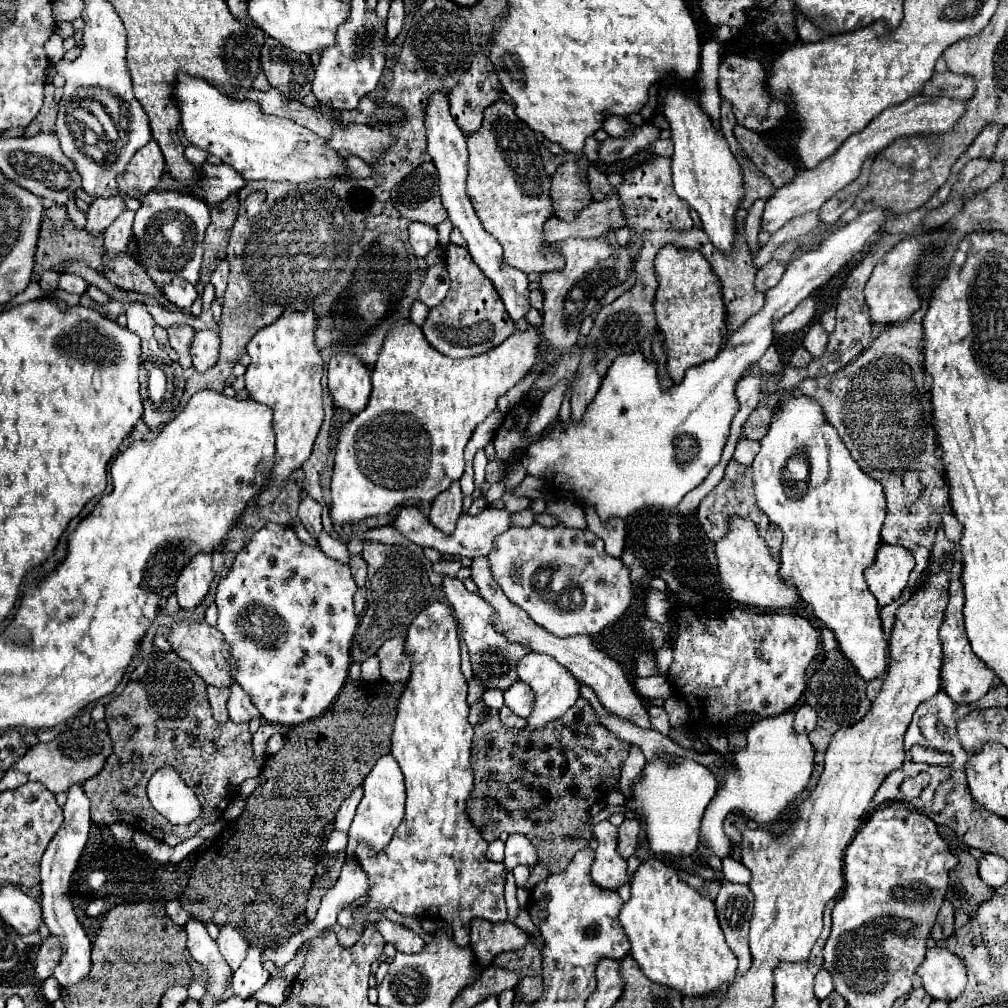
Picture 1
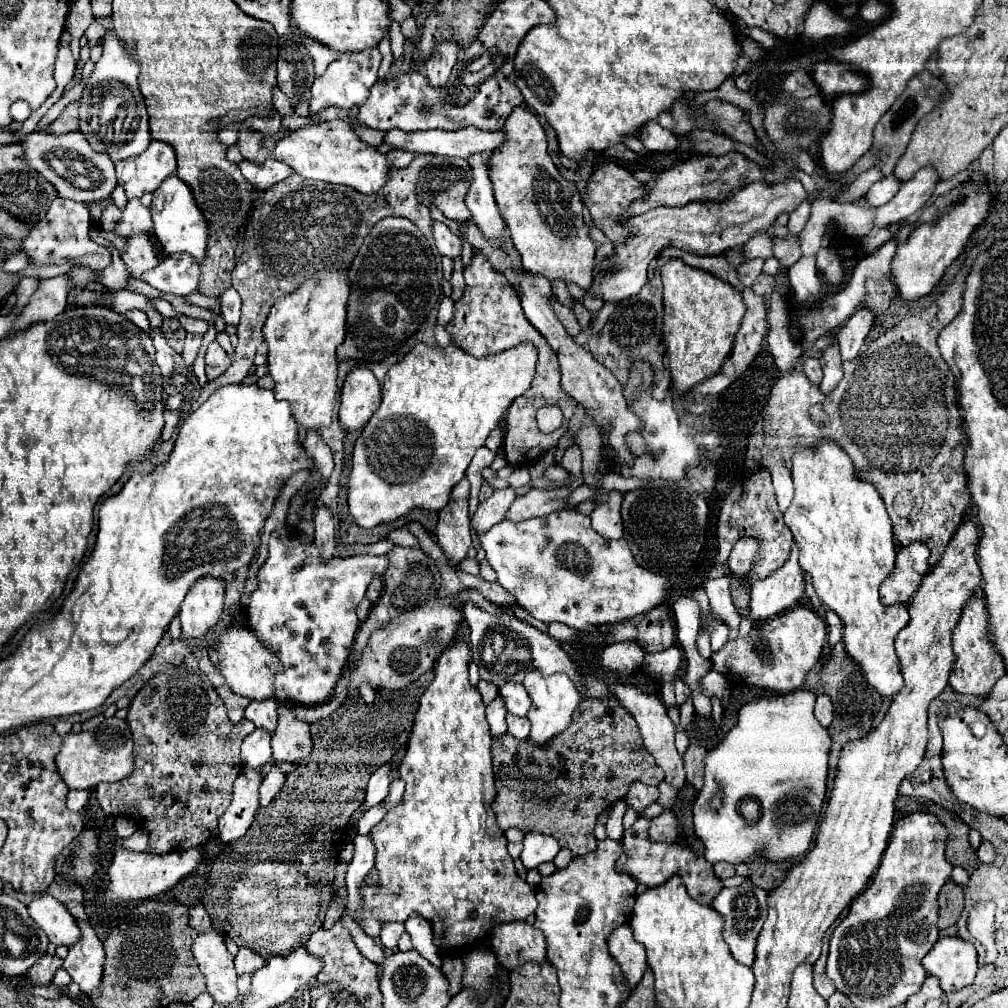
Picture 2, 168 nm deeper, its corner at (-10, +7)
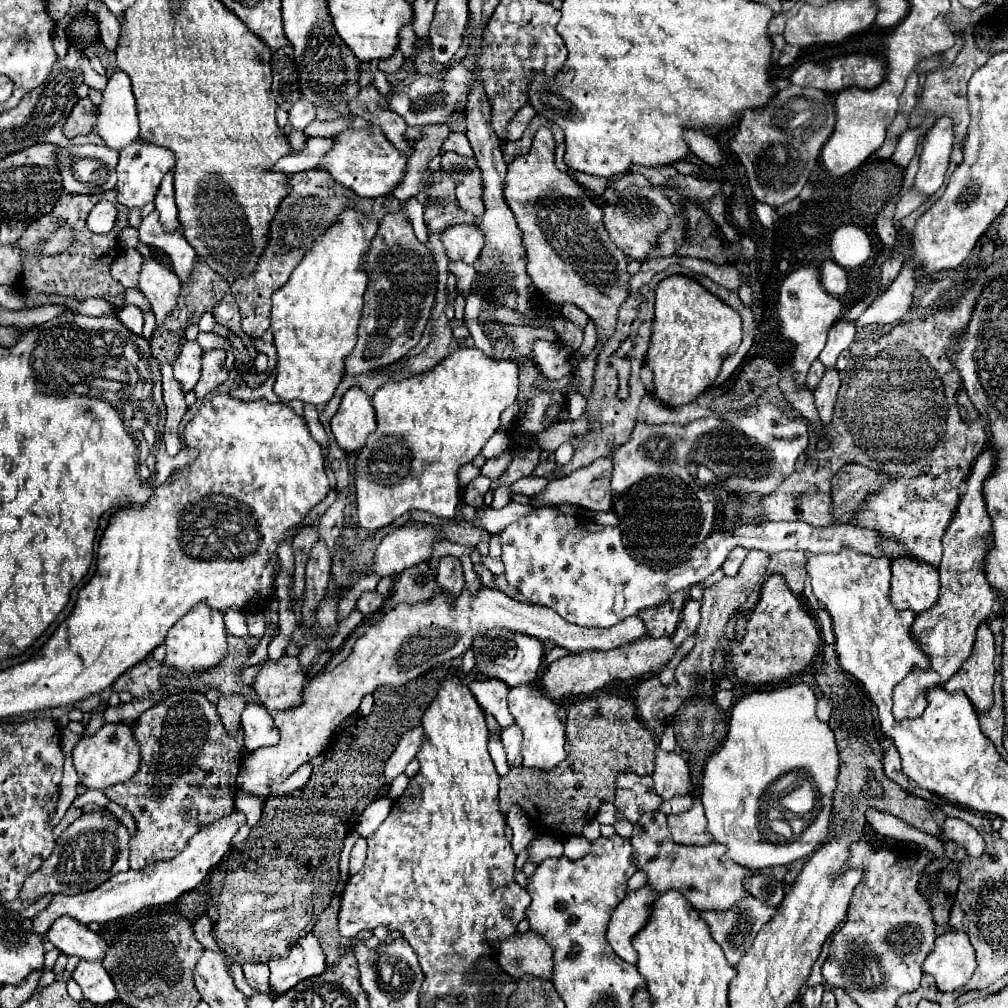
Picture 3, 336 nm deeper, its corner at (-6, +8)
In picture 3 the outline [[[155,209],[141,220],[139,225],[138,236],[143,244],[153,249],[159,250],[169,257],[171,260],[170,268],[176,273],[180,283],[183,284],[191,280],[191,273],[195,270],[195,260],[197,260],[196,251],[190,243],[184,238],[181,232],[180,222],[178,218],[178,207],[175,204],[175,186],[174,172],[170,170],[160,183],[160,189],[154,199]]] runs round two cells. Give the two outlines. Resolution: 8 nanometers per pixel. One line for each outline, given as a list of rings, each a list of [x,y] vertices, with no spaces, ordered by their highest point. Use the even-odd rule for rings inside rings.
[[[170,170],[160,183],[154,199],[155,209],[160,213],[160,222],[167,231],[181,229],[178,207],[175,204],[174,172]]]
[[[154,210],[141,220],[137,231],[139,242],[167,254],[171,260],[169,266],[176,273],[181,284],[191,280],[197,256],[194,248],[184,238],[181,229],[165,230],[160,222],[160,213]]]

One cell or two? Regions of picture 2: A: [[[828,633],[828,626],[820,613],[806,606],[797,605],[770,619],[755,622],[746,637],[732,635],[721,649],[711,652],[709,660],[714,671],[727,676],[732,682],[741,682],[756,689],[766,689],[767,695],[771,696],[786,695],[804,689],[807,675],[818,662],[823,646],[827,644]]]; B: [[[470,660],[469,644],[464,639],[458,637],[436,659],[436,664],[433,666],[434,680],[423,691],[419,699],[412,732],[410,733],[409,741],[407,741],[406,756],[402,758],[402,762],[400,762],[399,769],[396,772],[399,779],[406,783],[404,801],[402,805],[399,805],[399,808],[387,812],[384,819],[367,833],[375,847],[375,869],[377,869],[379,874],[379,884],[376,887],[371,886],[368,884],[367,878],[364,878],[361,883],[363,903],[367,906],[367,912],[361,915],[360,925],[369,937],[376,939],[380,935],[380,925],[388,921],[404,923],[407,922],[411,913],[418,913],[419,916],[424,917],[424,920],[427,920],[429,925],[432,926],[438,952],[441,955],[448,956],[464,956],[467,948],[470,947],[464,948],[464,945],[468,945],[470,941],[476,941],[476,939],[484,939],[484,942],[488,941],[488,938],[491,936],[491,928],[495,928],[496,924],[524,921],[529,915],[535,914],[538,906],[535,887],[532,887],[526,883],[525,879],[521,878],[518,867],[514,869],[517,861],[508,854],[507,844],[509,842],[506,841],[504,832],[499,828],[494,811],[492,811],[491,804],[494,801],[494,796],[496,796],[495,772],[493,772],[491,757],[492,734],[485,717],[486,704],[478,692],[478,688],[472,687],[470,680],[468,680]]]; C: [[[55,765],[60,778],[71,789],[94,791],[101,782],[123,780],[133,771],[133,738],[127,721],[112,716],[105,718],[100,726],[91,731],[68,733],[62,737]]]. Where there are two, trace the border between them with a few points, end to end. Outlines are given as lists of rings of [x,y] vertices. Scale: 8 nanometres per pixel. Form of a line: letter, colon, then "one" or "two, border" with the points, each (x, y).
A: one
B: one
C: one

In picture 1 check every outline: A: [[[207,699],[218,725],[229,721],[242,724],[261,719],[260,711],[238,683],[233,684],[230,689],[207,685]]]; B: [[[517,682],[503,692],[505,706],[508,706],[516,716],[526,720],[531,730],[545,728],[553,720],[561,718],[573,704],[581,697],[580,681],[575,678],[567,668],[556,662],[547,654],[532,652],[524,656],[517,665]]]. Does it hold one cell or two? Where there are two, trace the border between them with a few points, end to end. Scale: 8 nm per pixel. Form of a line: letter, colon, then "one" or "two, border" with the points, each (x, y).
A: two, border (229, 689), (226, 702), (229, 720)
B: two, border (518, 680), (525, 683), (533, 693), (533, 704), (530, 713), (524, 718)

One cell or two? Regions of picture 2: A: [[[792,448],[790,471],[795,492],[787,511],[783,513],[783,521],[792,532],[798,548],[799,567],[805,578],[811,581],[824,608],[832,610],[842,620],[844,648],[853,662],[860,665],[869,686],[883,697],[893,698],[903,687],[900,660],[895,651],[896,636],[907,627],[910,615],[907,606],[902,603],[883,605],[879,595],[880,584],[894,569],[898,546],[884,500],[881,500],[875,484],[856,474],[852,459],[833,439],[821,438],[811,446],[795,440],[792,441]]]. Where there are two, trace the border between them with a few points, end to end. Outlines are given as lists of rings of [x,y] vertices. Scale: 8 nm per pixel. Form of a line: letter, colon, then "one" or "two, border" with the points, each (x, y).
A: one

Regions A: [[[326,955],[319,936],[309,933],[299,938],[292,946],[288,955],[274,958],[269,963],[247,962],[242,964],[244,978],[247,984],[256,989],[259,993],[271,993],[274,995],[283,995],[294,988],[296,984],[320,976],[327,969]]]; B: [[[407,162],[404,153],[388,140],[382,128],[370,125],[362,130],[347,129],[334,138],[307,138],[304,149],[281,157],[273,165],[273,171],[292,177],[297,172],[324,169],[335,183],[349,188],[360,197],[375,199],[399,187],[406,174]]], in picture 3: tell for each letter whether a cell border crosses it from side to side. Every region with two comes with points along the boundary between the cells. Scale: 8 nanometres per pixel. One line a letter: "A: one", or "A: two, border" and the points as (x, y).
A: two, border (267, 964), (269, 983), (273, 993)
B: two, border (334, 138), (332, 146), (321, 158), (317, 165), (318, 167)

